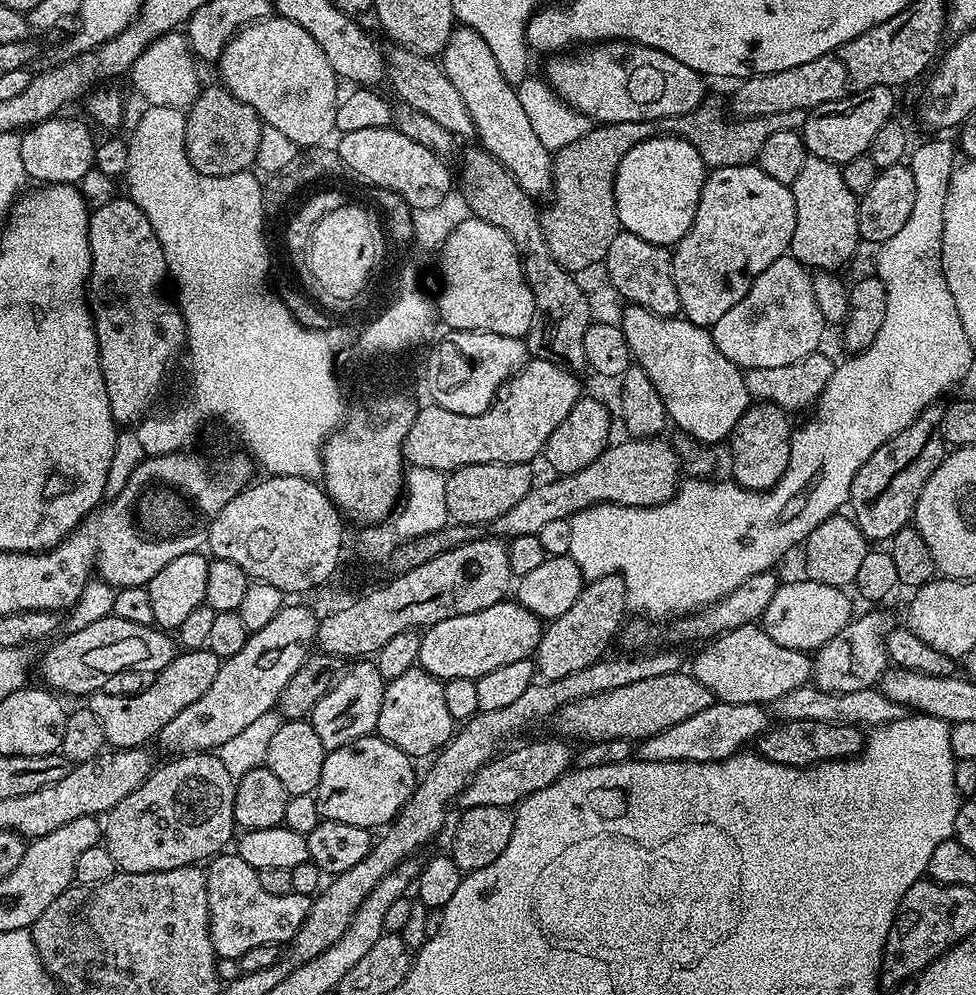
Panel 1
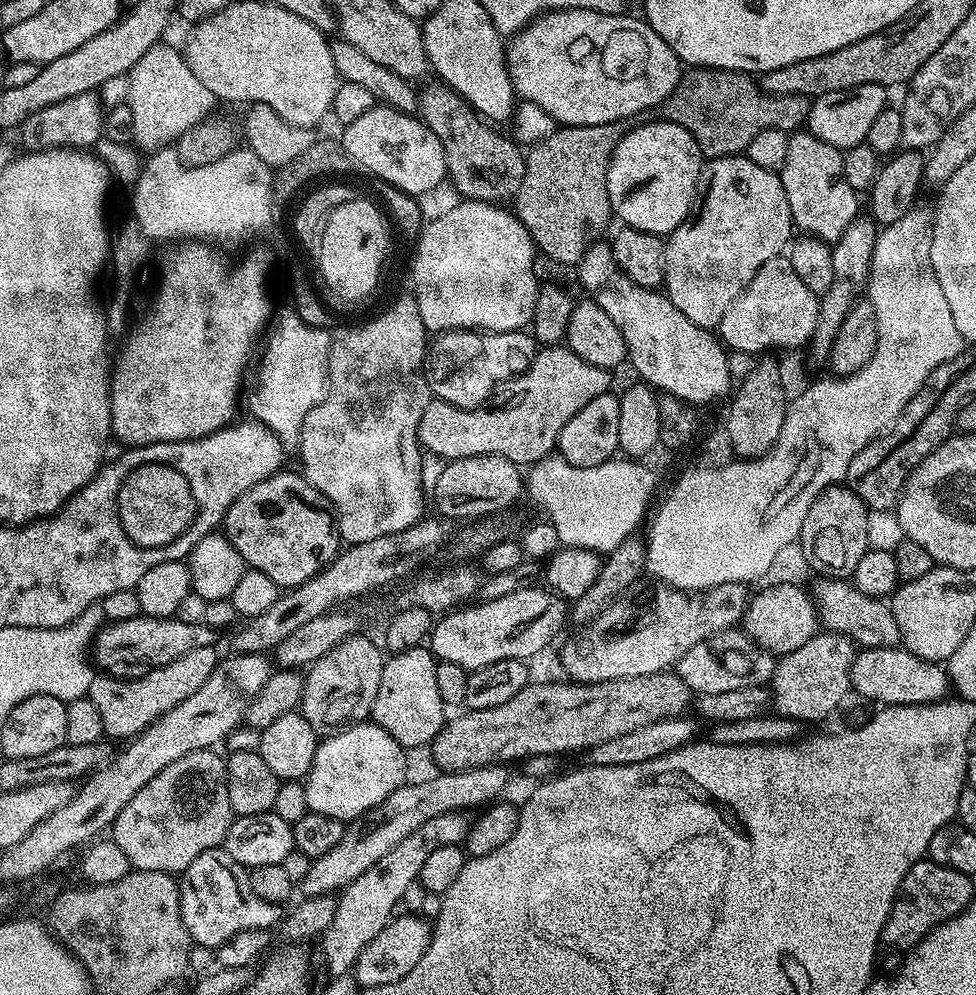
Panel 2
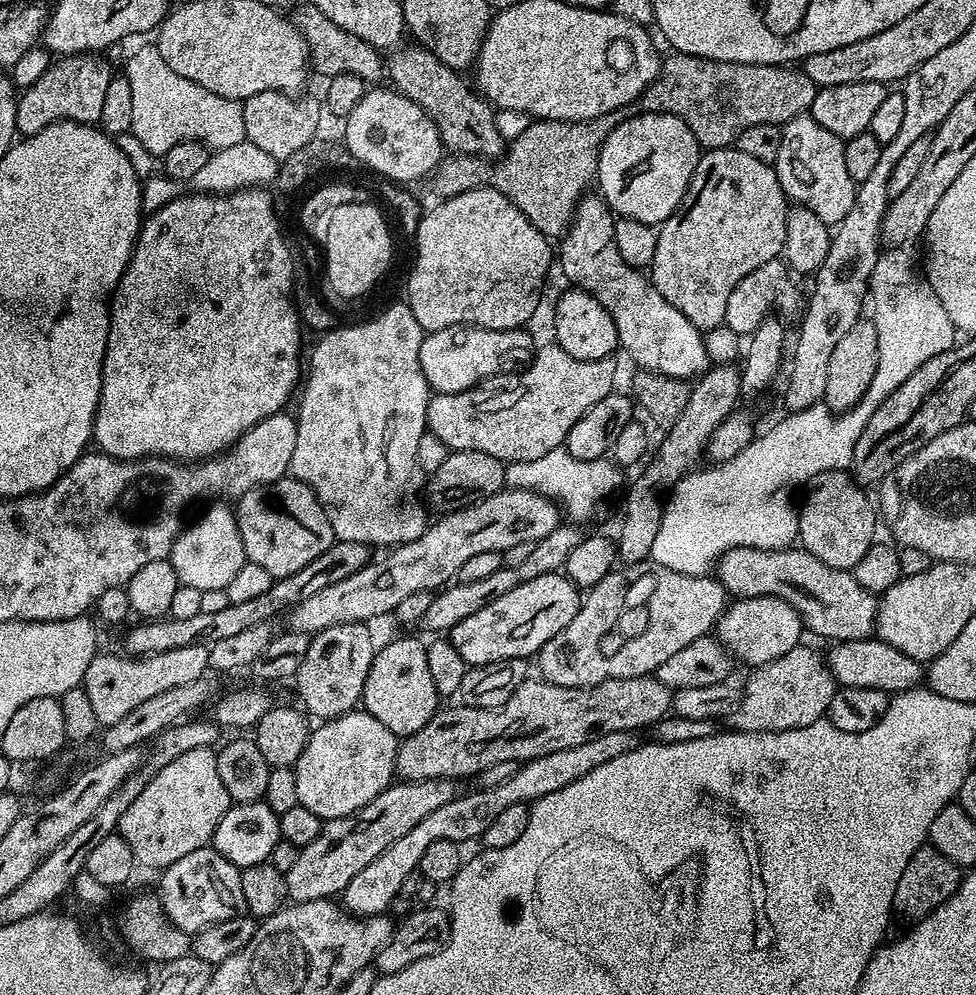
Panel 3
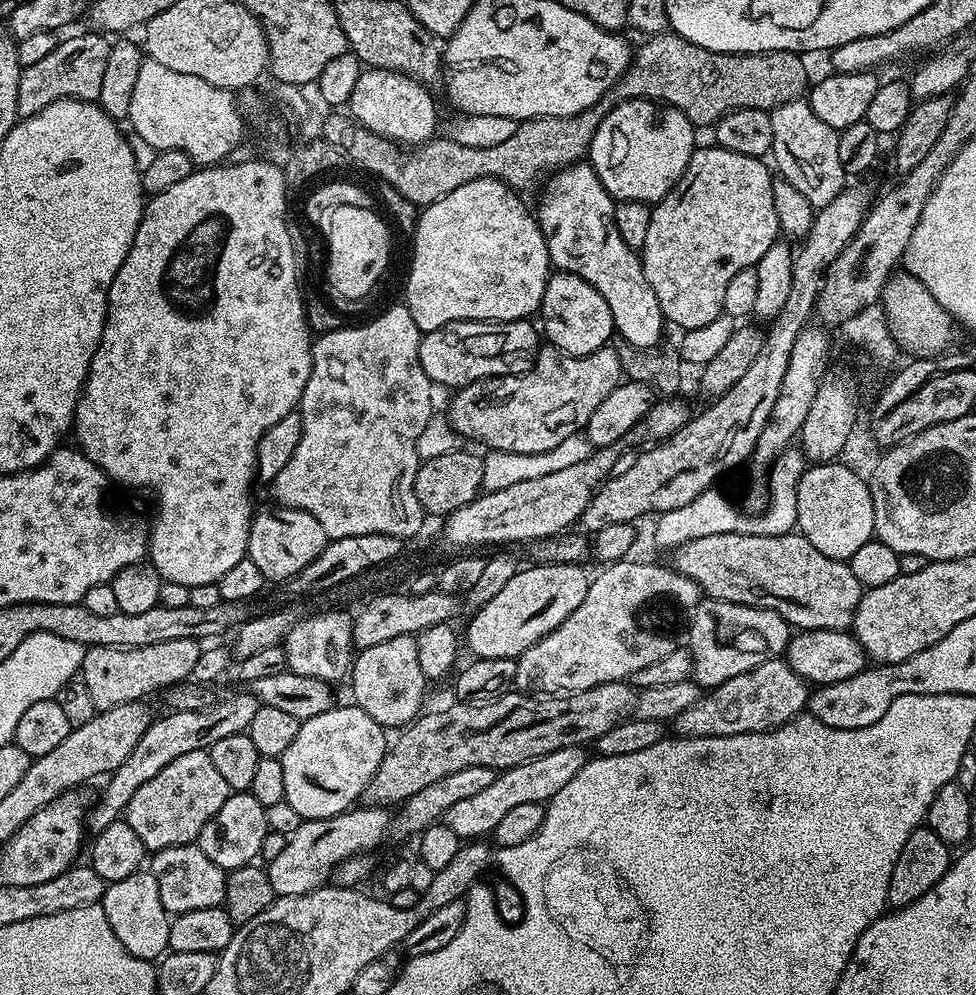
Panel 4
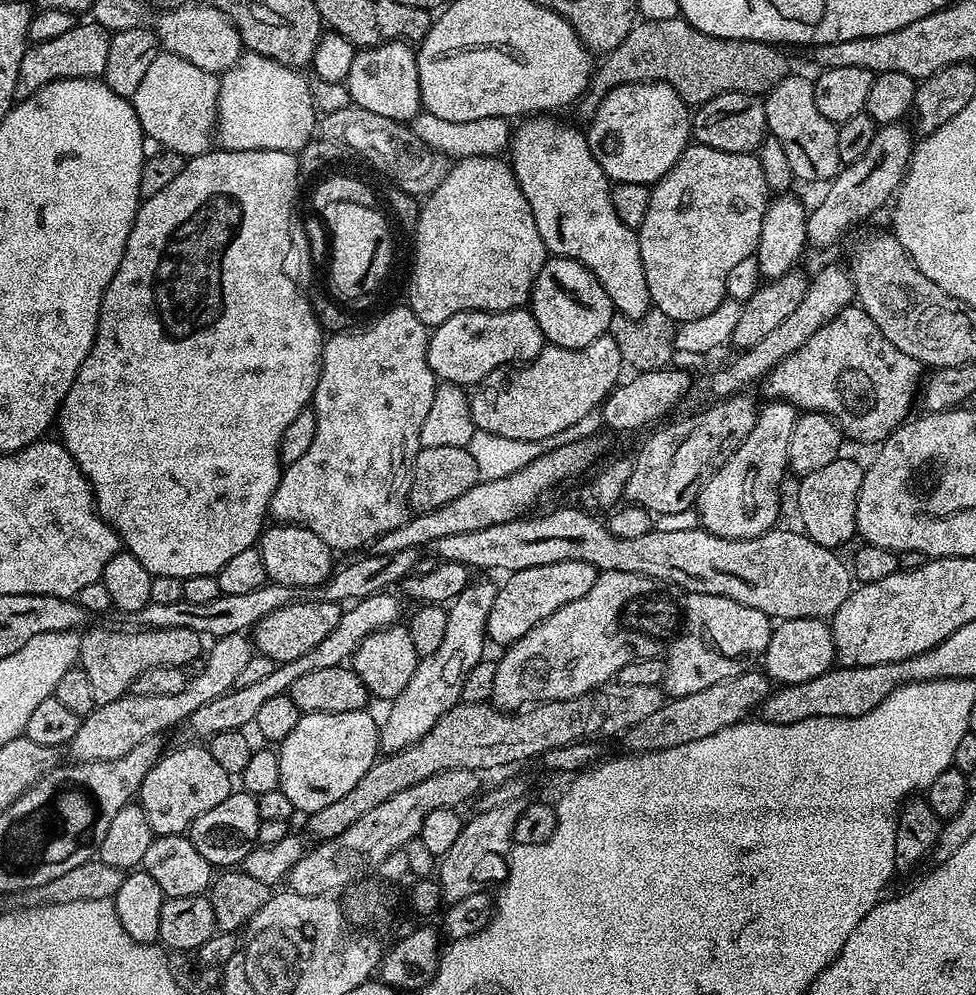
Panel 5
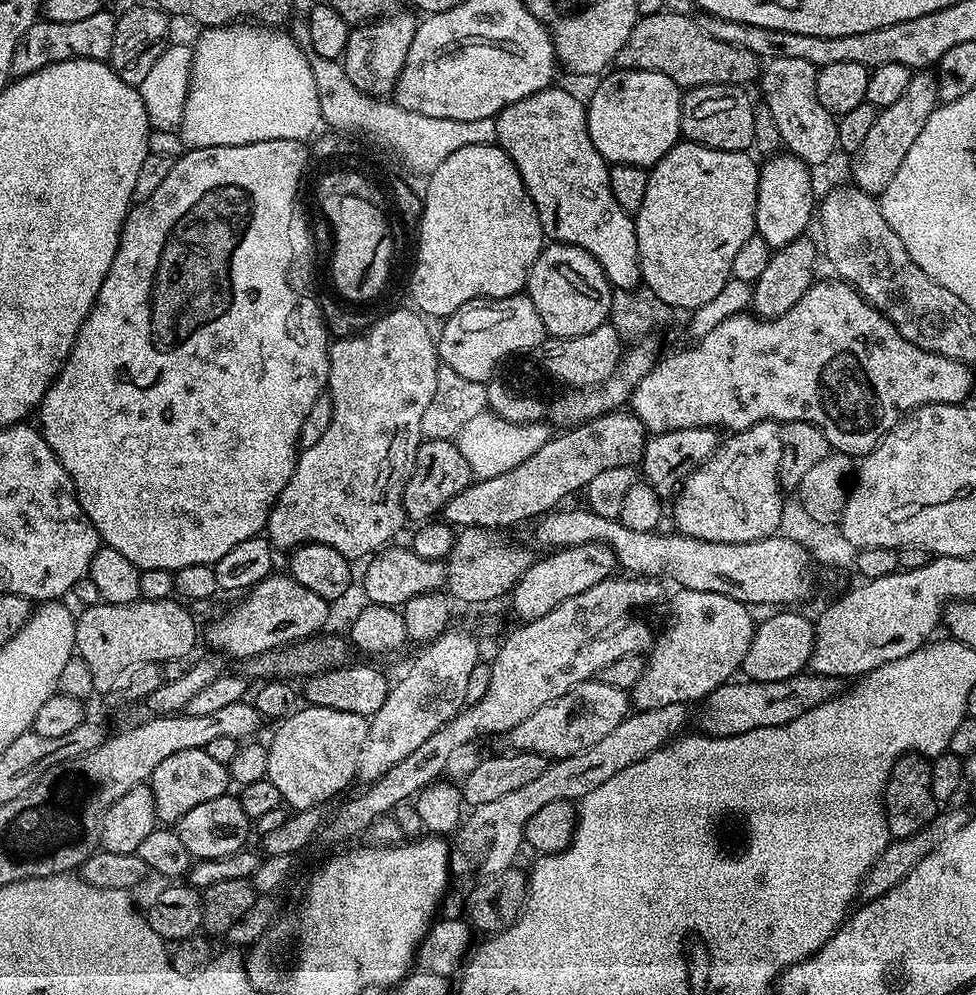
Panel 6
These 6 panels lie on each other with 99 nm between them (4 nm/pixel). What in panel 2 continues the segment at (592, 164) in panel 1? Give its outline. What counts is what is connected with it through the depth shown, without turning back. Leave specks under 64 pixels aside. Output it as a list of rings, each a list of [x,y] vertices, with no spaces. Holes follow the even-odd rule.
[[[692,68],[680,77],[678,86],[660,104],[658,116],[682,126],[698,142],[701,157],[734,156],[743,153],[754,134],[762,130],[793,133],[808,122],[812,100],[802,94],[775,96],[765,92],[747,72],[721,68]],[[639,112],[634,114],[631,120],[619,120],[618,122],[606,122],[602,126],[560,126],[549,133],[548,136],[542,138],[536,144],[531,145],[527,149],[526,159],[524,162],[524,177],[522,178],[522,186],[518,186],[516,195],[514,197],[514,215],[523,222],[526,230],[532,235],[532,243],[536,245],[541,253],[544,252],[556,264],[572,264],[572,266],[579,265],[581,258],[586,254],[586,250],[592,244],[597,243],[601,239],[600,236],[608,228],[608,223],[613,223],[614,213],[612,210],[612,203],[610,202],[610,194],[606,190],[606,174],[608,173],[608,163],[612,157],[612,152],[618,146],[618,142],[634,125],[649,124],[654,118],[652,112]]]

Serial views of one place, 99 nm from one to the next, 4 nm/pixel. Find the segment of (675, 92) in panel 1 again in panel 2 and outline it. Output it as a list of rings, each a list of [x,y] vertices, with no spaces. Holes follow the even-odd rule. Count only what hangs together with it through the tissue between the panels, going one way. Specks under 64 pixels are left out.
[[[562,8],[555,12],[545,12],[537,16],[535,20],[528,21],[519,32],[507,41],[506,65],[508,76],[512,79],[512,89],[515,90],[521,101],[541,107],[560,126],[590,126],[593,128],[594,126],[602,126],[606,122],[631,120],[632,116],[639,112],[652,112],[659,109],[660,104],[678,86],[682,75],[682,61],[676,57],[672,47],[651,28],[647,19],[639,19],[635,20],[632,14],[623,16],[598,14],[589,8]]]

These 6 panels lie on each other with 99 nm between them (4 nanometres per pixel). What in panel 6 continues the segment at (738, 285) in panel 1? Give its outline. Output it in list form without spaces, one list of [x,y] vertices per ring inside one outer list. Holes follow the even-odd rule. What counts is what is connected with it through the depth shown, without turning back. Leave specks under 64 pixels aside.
[[[681,139],[680,143],[675,144],[659,162],[652,165],[646,182],[646,198],[642,198],[642,206],[634,214],[636,233],[638,234],[638,254],[640,255],[640,278],[643,287],[658,294],[658,298],[662,298],[662,302],[669,304],[673,310],[680,310],[680,308],[695,310],[706,306],[706,302],[710,302],[710,298],[715,298],[722,290],[722,286],[726,286],[726,282],[732,279],[732,267],[734,266],[734,257],[738,255],[738,249],[751,236],[756,235],[756,199],[758,198],[760,170],[757,161],[752,161],[750,157],[748,152],[714,150],[696,144],[692,140]]]

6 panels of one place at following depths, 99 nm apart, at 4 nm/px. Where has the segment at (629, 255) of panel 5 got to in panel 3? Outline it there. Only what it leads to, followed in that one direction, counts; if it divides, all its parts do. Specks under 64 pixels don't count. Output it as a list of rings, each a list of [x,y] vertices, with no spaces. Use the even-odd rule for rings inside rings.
[[[588,194],[581,199],[559,244],[558,268],[560,264],[569,280],[567,283],[602,302],[614,318],[619,347],[622,352],[624,348],[625,354],[637,364],[637,369],[686,381],[699,378],[708,371],[710,361],[701,329],[678,314],[678,310],[658,294],[651,279],[641,269],[622,262],[622,254],[618,254],[618,245],[614,242],[613,213],[599,195]]]

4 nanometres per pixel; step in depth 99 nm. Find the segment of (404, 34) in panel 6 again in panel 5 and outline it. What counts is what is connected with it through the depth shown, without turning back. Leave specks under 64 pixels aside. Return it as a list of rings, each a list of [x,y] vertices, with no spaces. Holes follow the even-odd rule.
[[[391,40],[373,48],[359,49],[354,62],[350,62],[346,87],[355,107],[371,110],[373,114],[382,114],[382,118],[412,122],[422,108],[416,48],[402,40]]]

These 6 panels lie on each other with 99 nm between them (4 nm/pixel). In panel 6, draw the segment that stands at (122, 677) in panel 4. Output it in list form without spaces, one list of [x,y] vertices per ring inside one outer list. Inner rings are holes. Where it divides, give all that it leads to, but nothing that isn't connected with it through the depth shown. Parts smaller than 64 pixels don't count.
[[[138,599],[129,604],[90,604],[84,613],[76,616],[76,652],[86,662],[94,677],[96,692],[111,693],[118,682],[118,674],[138,662],[154,662],[164,665],[168,659],[190,657],[192,647],[198,640],[196,620],[184,608],[179,599],[149,600]]]

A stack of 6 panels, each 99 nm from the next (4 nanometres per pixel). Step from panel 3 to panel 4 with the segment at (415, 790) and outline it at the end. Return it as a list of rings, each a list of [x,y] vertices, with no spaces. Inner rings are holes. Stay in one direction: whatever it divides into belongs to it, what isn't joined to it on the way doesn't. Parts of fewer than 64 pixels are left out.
[[[353,806],[330,818],[301,820],[298,830],[288,837],[286,847],[279,852],[278,858],[267,861],[270,886],[274,886],[277,897],[310,894],[333,879],[338,865],[351,856],[371,853],[371,848],[378,847],[389,832],[390,812],[384,806]]]

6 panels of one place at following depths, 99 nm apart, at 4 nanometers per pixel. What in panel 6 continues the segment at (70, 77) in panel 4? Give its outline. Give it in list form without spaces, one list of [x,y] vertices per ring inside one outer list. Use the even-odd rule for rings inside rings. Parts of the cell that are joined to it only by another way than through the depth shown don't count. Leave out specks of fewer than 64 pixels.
[[[108,10],[90,14],[90,18],[82,18],[79,22],[50,22],[43,18],[37,19],[36,23],[30,26],[30,30],[26,30],[26,34],[14,50],[12,76],[29,76],[31,72],[42,70],[42,66],[74,58],[107,61],[112,54],[115,29],[116,16],[108,13]]]

